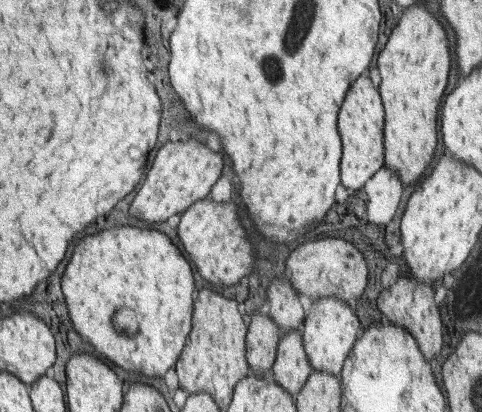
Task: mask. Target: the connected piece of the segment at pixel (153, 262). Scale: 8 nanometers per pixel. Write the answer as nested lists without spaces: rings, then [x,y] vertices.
[[[115,226],[91,234],[75,246],[61,284],[73,327],[88,338],[99,356],[102,354],[125,370],[162,378],[182,358],[191,334],[195,278],[191,264],[167,234],[135,226]]]

